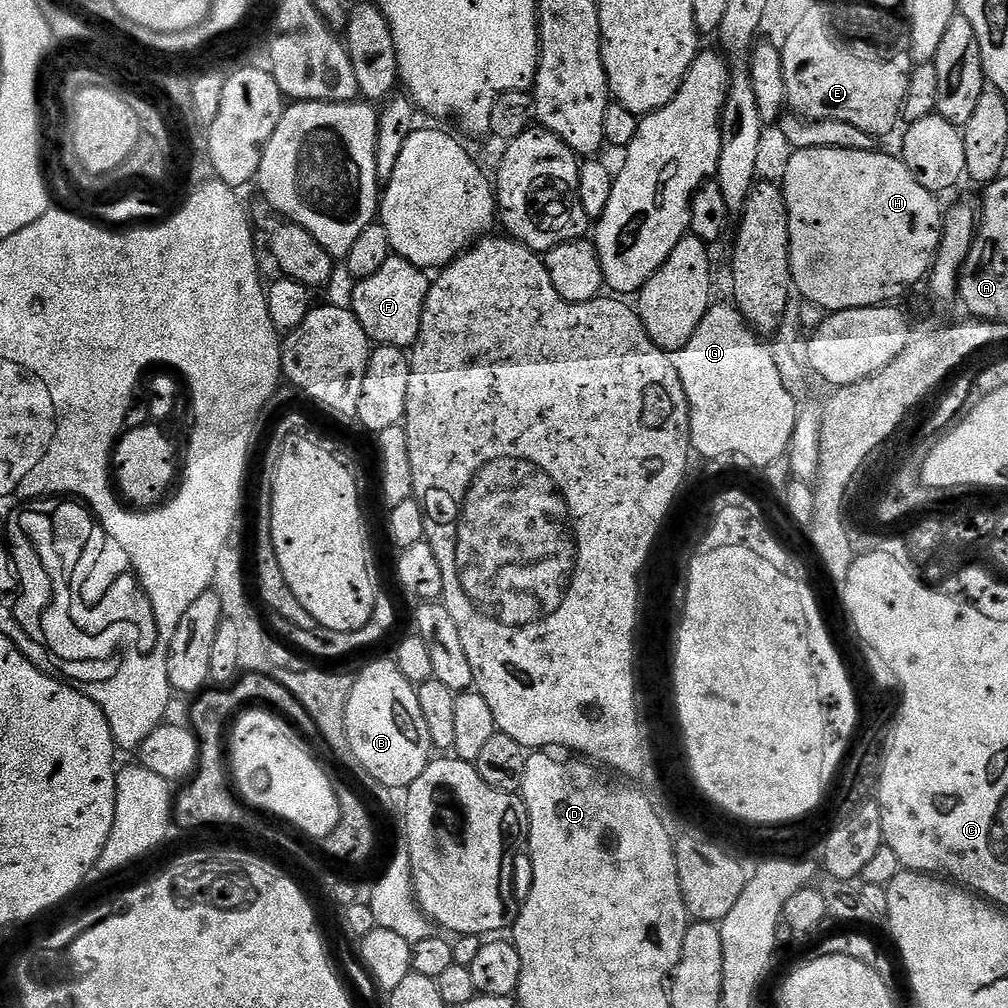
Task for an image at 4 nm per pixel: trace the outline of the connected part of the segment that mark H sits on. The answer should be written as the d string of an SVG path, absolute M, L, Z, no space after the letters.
M798 148L791 153L788 165L784 168L782 187L786 198L788 225L790 226L790 270L795 291L812 303L831 314L855 308L878 308L891 305L903 292L908 292L916 283L923 281L932 271L932 262L936 259L936 251L940 245L940 235L944 233L944 218L937 193L926 190L926 186L918 186L918 178L910 174L899 155L887 156L884 152L873 150L842 150L841 148Z

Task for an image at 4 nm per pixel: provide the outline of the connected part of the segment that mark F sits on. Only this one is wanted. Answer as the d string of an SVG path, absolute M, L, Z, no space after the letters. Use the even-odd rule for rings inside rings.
M393 255L378 270L365 280L355 281L356 289L352 292L350 310L358 318L362 330L373 345L394 346L405 350L411 349L418 338L422 326L422 310L426 302L430 276L423 268L415 268L401 256Z

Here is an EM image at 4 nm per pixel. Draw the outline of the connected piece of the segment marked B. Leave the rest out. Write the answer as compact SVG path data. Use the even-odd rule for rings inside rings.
M392 658L366 665L360 677L353 679L350 702L346 706L348 752L382 786L406 790L434 759L430 730L416 689L417 685L408 681Z

